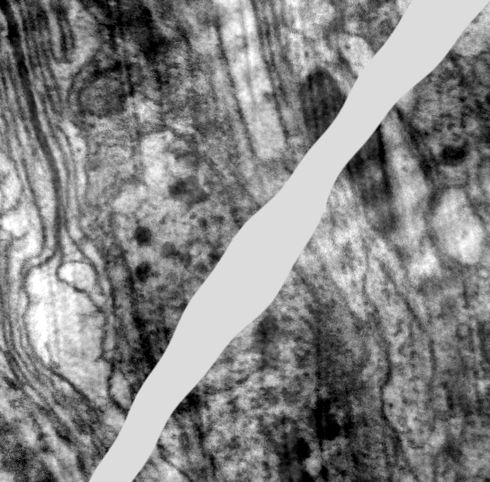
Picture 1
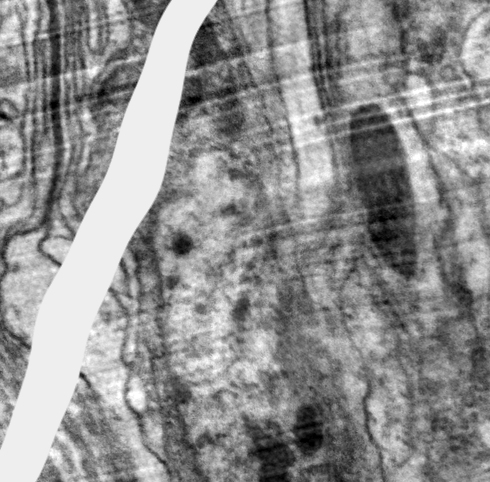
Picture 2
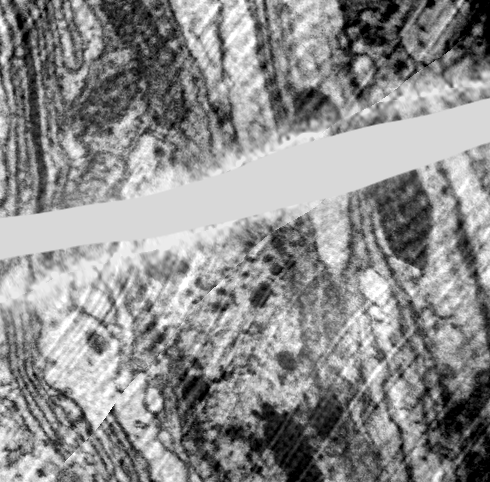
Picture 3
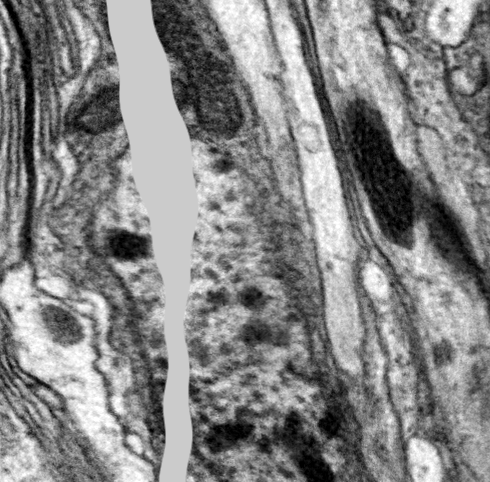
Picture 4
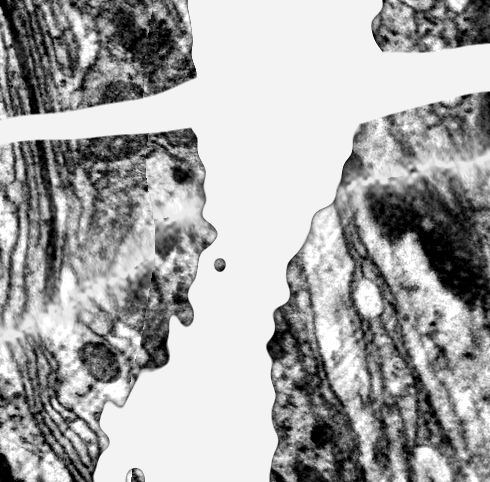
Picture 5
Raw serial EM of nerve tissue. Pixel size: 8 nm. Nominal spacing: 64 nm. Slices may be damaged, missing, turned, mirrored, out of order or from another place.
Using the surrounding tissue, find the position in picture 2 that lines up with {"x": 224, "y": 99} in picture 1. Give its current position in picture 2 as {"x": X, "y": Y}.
{"x": 276, "y": 120}

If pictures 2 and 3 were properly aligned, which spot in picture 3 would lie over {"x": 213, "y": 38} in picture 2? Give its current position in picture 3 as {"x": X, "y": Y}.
{"x": 153, "y": 24}

